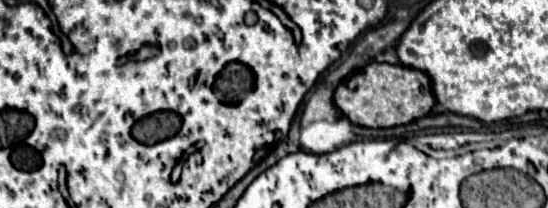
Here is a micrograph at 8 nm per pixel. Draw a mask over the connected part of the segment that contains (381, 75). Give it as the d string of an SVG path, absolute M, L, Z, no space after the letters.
M370 63L350 79L338 85L334 93L336 107L344 111L344 115L362 127L396 127L412 123L420 117L426 117L434 105L436 97L432 93L430 77L412 67L390 65L390 63Z

